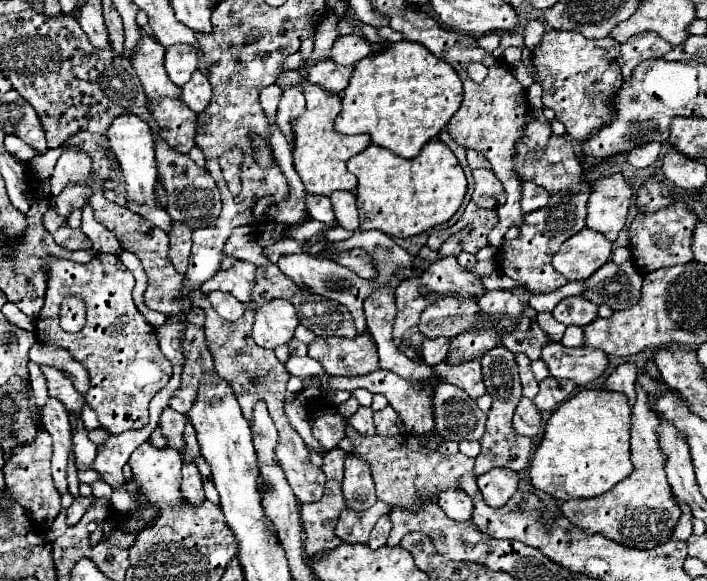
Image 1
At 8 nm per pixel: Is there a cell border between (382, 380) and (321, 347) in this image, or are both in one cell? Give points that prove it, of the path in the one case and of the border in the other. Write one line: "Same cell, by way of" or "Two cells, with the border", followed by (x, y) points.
Two cells, with the border (330, 376), (344, 375), (356, 377), (371, 374), (372, 372), (381, 369)

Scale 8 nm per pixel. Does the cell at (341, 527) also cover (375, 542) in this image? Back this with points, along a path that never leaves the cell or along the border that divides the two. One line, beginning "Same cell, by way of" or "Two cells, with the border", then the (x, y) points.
Two cells, with the border (368, 545), (371, 531), (374, 529), (376, 522), (382, 516), (385, 516), (386, 514), (390, 515)

